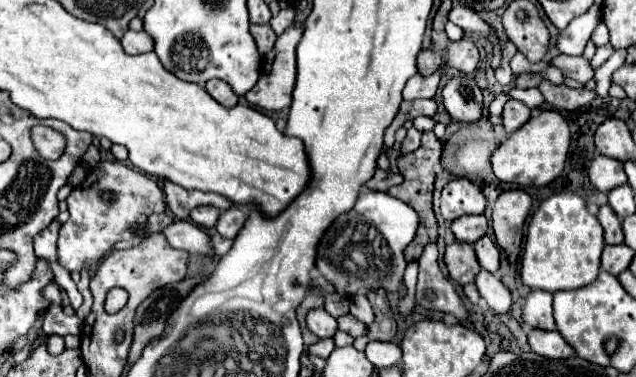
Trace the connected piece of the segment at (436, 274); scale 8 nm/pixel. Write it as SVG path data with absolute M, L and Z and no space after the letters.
M430 242L420 256L420 272L416 284L416 302L424 308L442 310L454 314L458 320L466 318L466 308L462 306L454 286L442 274L438 264L438 248L436 242Z

